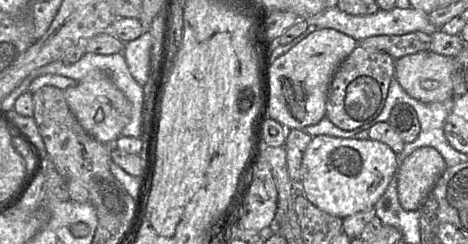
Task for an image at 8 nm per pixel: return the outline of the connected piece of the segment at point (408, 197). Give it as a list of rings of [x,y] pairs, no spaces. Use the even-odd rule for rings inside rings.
[[[420,147],[407,156],[398,176],[398,197],[402,208],[419,210],[446,168],[444,158],[433,147]]]

